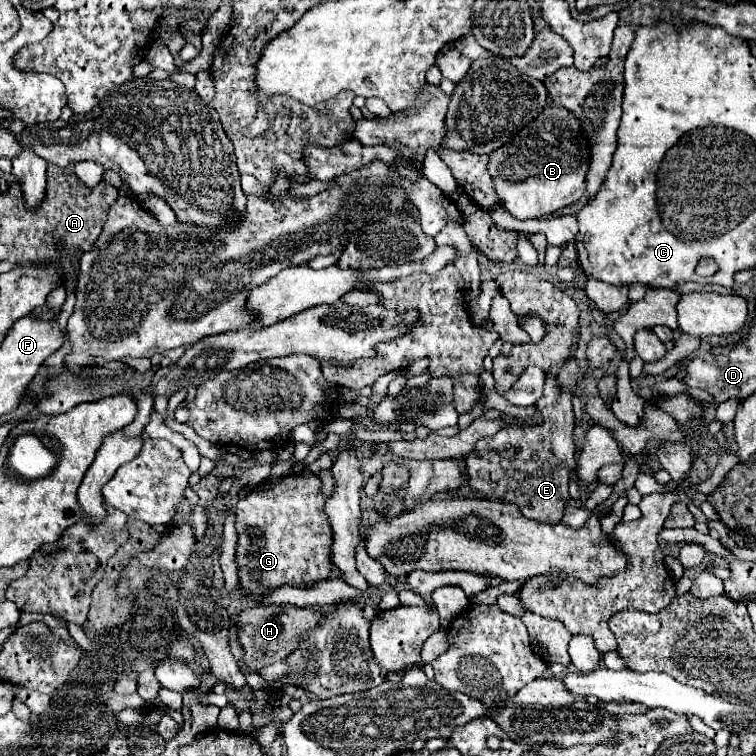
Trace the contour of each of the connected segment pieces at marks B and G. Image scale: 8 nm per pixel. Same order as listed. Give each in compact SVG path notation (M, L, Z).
M549 103L529 125L525 125L507 145L501 145L489 155L487 173L493 179L493 187L499 203L517 219L535 219L555 213L561 207L567 207L579 201L585 195L585 175L589 171L589 153L579 147L579 119L561 105Z
M311 471L279 477L237 501L237 563L245 597L261 603L259 595L269 589L277 589L281 585L307 587L333 575L333 531L323 513L323 503L325 495L321 493L321 479Z

